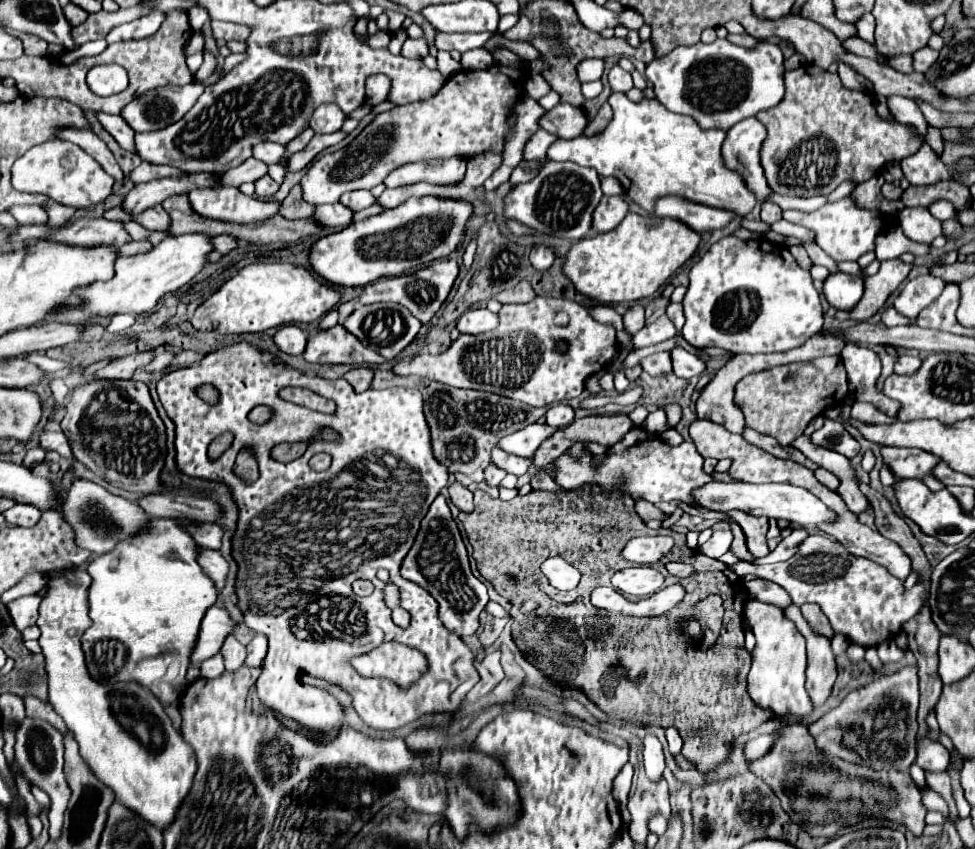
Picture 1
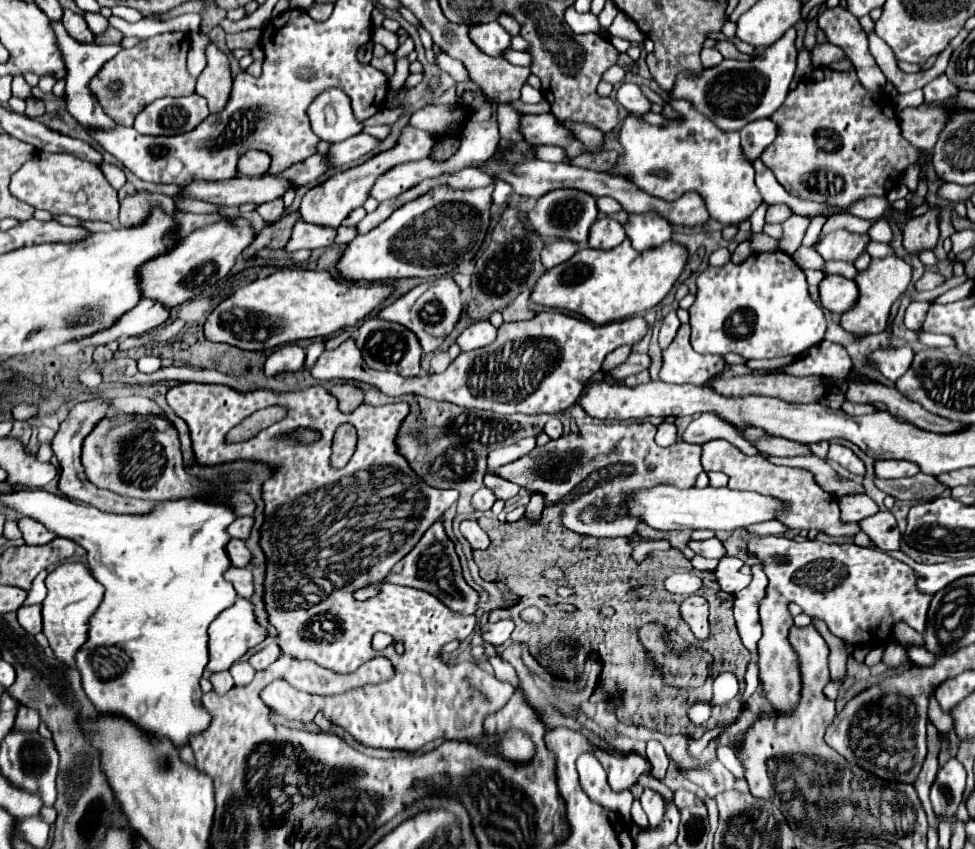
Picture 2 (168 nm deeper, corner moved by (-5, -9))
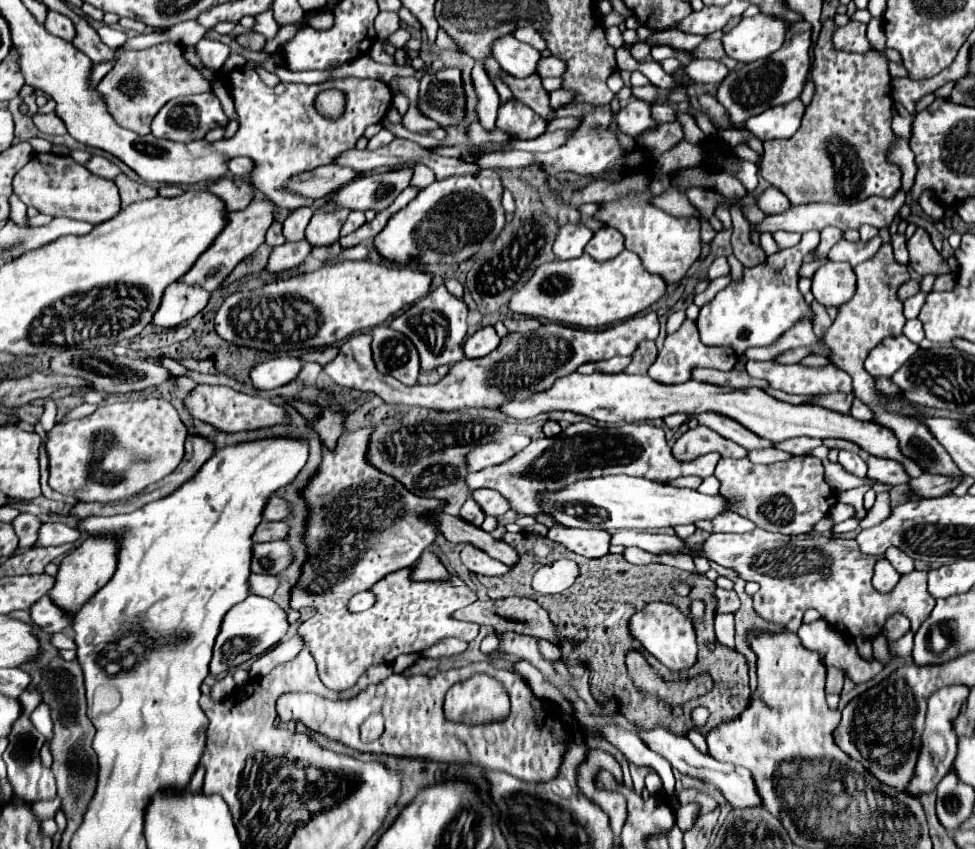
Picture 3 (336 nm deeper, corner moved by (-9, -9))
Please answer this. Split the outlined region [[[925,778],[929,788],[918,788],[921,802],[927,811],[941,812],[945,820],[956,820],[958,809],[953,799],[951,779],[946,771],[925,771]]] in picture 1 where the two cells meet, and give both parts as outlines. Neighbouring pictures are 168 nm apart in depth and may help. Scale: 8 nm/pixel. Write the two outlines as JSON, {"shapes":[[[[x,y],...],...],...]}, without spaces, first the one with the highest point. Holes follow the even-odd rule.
{"shapes":[[[[928,770],[924,773],[929,788],[932,788],[935,792],[938,792],[938,794],[940,794],[940,796],[948,802],[950,821],[956,820],[956,816],[959,816],[959,812],[952,796],[951,779],[950,776],[948,776],[948,773],[946,771],[934,773],[933,771]]],[[[918,788],[919,794],[921,795],[921,802],[927,811],[933,810],[941,812],[945,820],[950,821],[950,812],[948,802],[944,800],[938,792],[935,792],[932,788]]]]}

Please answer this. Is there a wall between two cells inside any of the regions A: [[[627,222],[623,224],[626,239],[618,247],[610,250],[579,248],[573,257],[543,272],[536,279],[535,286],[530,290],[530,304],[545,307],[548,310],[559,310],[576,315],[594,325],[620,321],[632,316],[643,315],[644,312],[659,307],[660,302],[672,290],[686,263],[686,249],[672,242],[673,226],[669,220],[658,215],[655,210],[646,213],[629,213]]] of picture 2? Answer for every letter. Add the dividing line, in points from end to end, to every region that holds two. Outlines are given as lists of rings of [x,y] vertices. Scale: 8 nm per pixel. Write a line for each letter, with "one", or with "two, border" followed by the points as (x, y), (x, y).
A: two, border (626, 238), (638, 252), (654, 249), (667, 241), (671, 242)

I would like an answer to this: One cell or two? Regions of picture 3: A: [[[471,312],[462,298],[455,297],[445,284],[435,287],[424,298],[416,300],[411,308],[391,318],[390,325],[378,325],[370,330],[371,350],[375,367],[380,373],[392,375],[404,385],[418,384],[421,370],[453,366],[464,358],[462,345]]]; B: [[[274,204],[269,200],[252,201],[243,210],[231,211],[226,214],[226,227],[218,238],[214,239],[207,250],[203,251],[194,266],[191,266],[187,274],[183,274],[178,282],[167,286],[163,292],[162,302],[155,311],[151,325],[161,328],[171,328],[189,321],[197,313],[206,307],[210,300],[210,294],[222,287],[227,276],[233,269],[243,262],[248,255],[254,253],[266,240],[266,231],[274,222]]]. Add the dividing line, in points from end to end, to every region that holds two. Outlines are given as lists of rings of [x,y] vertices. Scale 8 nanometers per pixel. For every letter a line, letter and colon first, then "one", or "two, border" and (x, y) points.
A: two, border (389, 325), (401, 331), (413, 343), (418, 353), (420, 370)
B: two, border (177, 282), (189, 283), (191, 285), (196, 284), (210, 293)

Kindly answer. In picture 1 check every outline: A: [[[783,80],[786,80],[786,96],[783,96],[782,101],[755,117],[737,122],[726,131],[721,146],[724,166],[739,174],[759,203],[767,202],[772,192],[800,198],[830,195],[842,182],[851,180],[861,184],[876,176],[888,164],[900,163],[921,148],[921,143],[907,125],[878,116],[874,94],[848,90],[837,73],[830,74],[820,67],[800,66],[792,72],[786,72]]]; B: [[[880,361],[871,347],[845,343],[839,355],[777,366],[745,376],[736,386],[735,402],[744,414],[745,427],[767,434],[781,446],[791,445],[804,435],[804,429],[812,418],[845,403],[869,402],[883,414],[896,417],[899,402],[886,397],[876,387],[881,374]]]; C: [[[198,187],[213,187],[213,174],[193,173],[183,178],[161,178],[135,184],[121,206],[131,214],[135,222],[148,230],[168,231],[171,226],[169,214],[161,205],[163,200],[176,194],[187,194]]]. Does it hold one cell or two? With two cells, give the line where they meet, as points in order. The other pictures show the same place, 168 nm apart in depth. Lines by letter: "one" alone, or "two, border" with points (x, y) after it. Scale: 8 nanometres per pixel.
A: two, border (754, 117), (766, 131), (758, 154), (766, 185), (772, 191)
B: two, border (839, 355), (839, 362), (844, 367), (850, 389), (845, 402)
C: two, border (160, 205), (154, 205), (133, 215)

